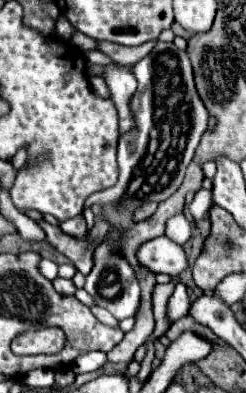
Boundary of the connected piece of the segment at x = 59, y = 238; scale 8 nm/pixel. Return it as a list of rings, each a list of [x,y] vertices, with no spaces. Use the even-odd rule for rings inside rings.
[[[41,222],[41,228],[47,234],[47,240],[53,248],[57,248],[61,254],[65,254],[79,272],[87,276],[91,270],[91,256],[93,252],[87,248],[87,238],[71,238],[65,232],[61,232],[59,226],[51,226],[47,222]]]

